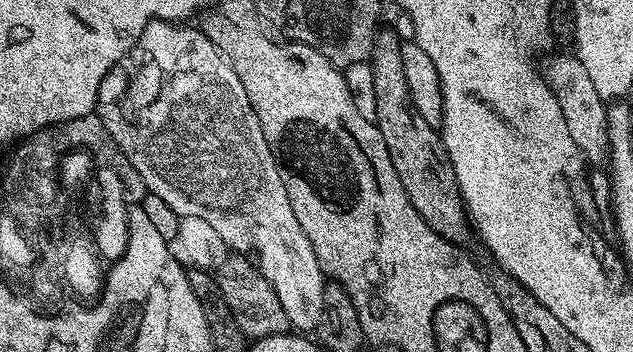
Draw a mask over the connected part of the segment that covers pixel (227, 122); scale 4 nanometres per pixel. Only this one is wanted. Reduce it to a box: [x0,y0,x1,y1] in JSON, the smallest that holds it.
[95,20,327,333]

